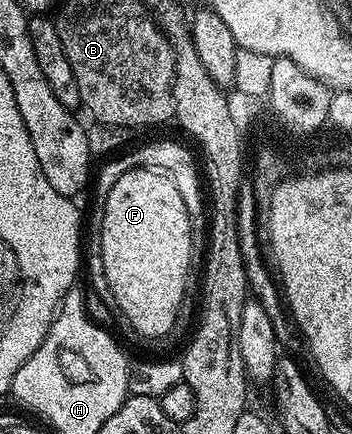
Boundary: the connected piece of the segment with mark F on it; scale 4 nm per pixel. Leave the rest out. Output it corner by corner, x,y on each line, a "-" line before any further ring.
132,167
105,197
105,217
101,221
101,261
105,261
105,281
110,298
115,298
119,311
132,332
147,339
159,339
175,327
179,306
185,303
186,281
192,274
190,265
189,204
181,201
174,182
164,172
146,167

